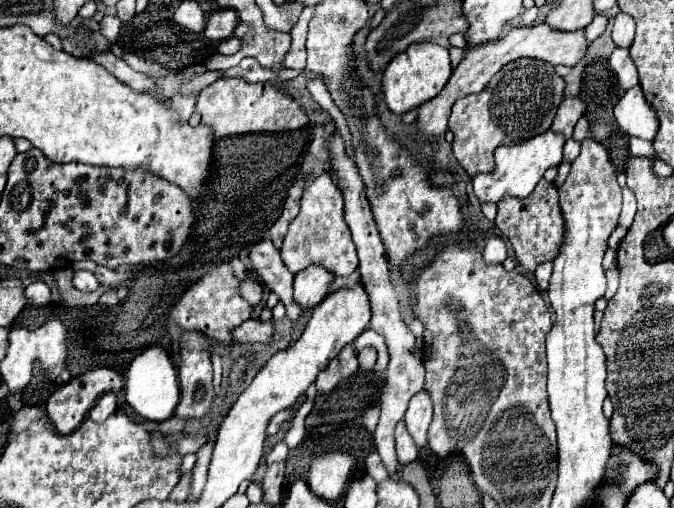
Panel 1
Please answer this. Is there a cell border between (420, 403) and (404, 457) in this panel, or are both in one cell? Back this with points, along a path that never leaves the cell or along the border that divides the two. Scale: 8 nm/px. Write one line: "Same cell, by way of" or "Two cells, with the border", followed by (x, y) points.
Two cells, with the border (404, 421), (405, 426), (409, 431), (409, 434), (413, 437), (414, 445), (417, 445), (417, 448), (419, 450)

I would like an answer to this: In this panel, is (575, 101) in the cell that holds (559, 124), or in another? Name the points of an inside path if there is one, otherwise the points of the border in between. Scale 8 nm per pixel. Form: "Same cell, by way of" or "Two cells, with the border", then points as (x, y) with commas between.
Same cell, by way of (568, 113)

